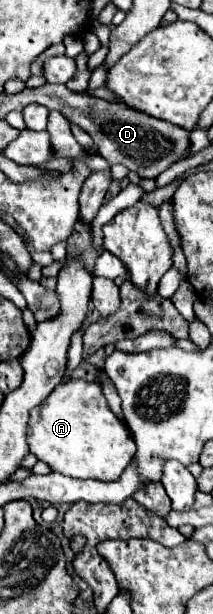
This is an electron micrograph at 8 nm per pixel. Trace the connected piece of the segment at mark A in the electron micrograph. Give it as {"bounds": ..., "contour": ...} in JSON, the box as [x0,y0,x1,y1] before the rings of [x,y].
{"bounds":[28,378,136,482],"contour":[[[66,378],[60,386],[52,390],[52,394],[30,412],[28,420],[28,450],[34,454],[40,462],[48,464],[52,472],[80,478],[80,480],[100,480],[100,482],[112,482],[120,478],[120,474],[126,470],[126,466],[132,462],[136,454],[136,444],[128,440],[126,426],[112,414],[108,408],[108,402],[104,398],[102,386],[98,382],[88,382],[84,378]]]}

